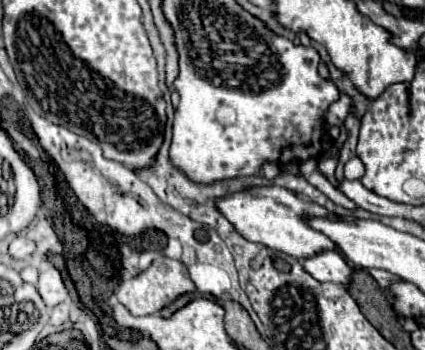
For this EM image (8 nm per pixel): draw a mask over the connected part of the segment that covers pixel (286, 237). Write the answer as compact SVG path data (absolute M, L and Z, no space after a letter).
M263 186L263 188L251 188L237 194L231 194L229 198L223 198L217 208L221 214L251 242L261 242L273 250L279 250L283 254L295 256L299 260L311 258L311 254L319 254L319 250L337 250L335 242L331 242L323 232L317 232L309 226L309 220L305 216L317 216L317 218L333 218L333 214L325 208L313 206L311 212L309 200L303 200L301 196L279 188L279 186Z

